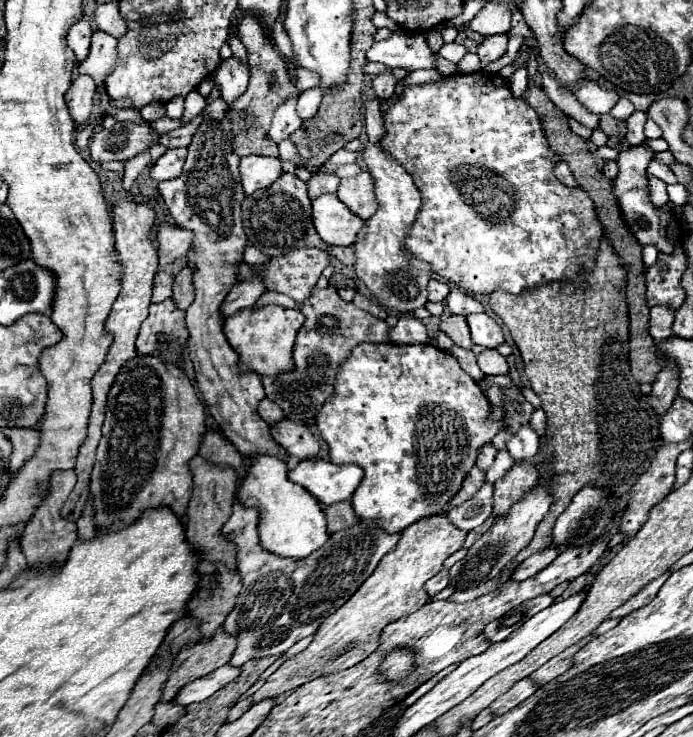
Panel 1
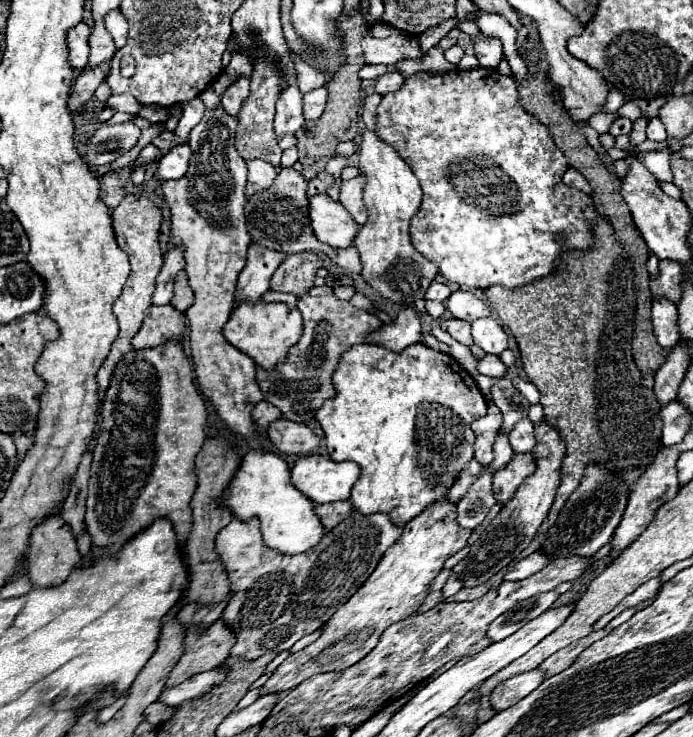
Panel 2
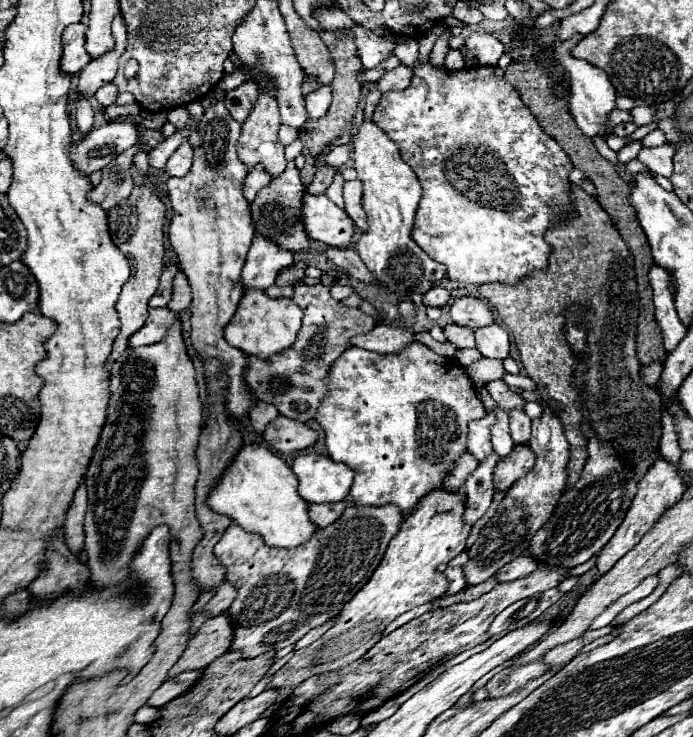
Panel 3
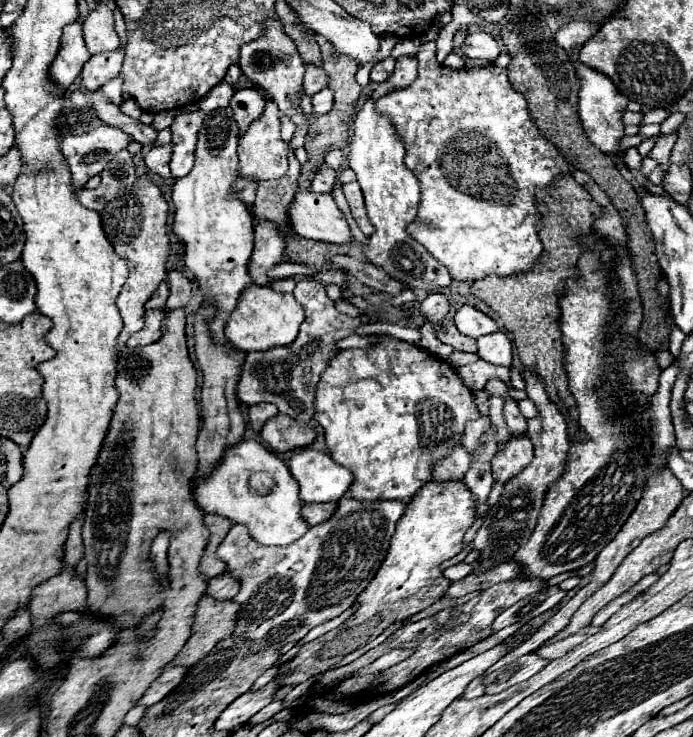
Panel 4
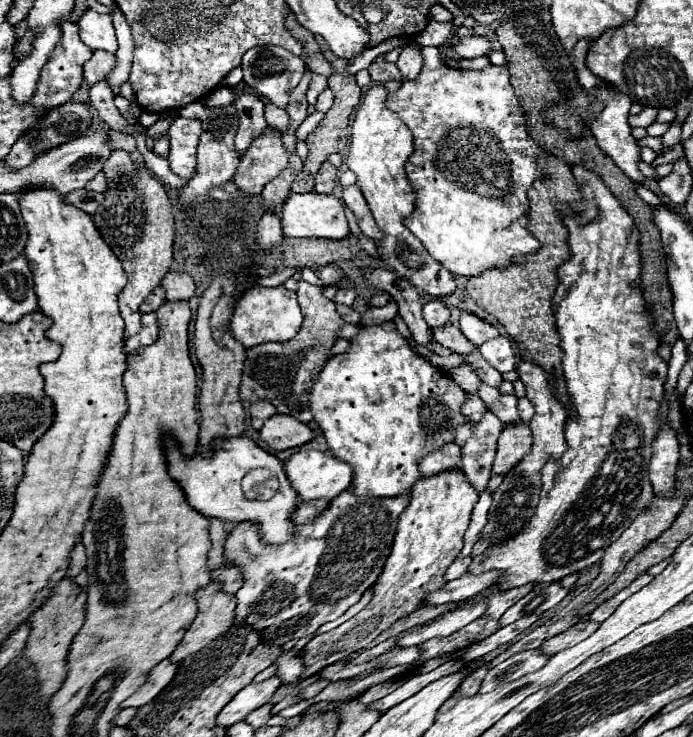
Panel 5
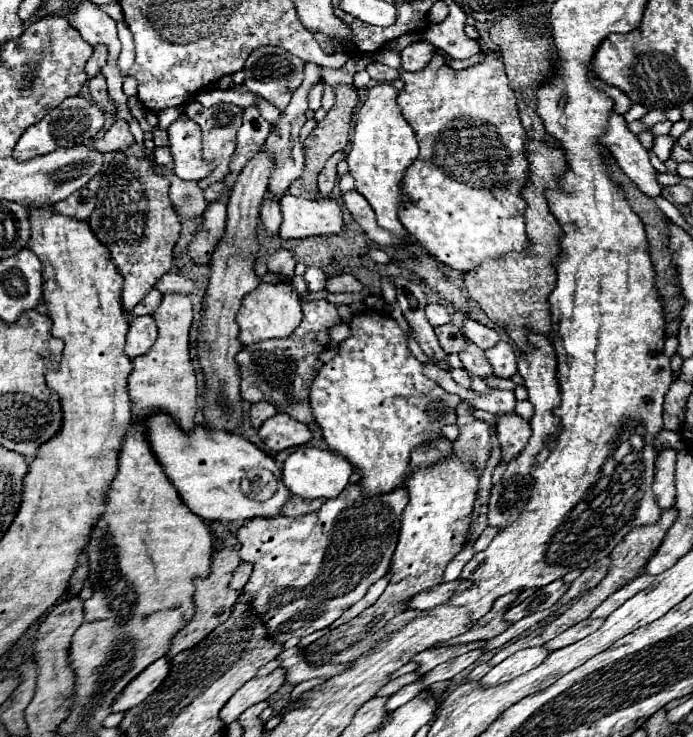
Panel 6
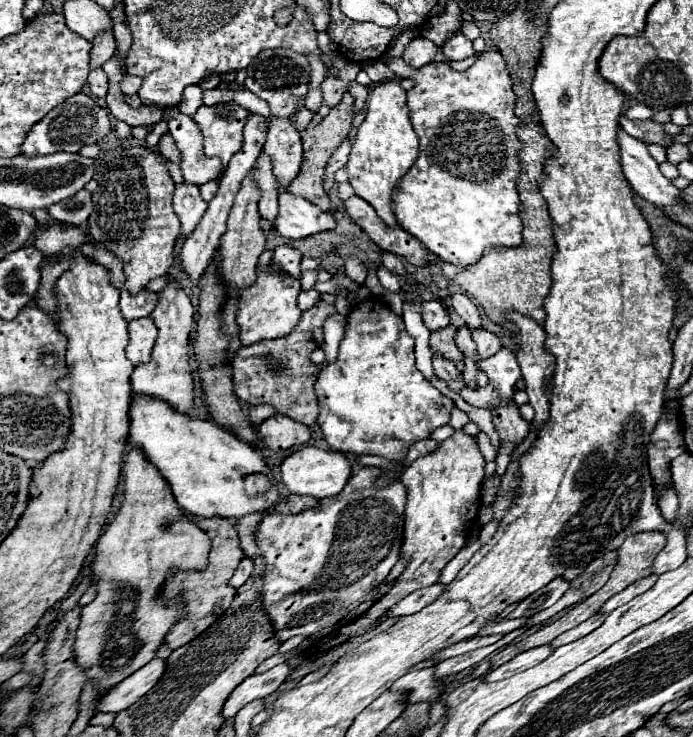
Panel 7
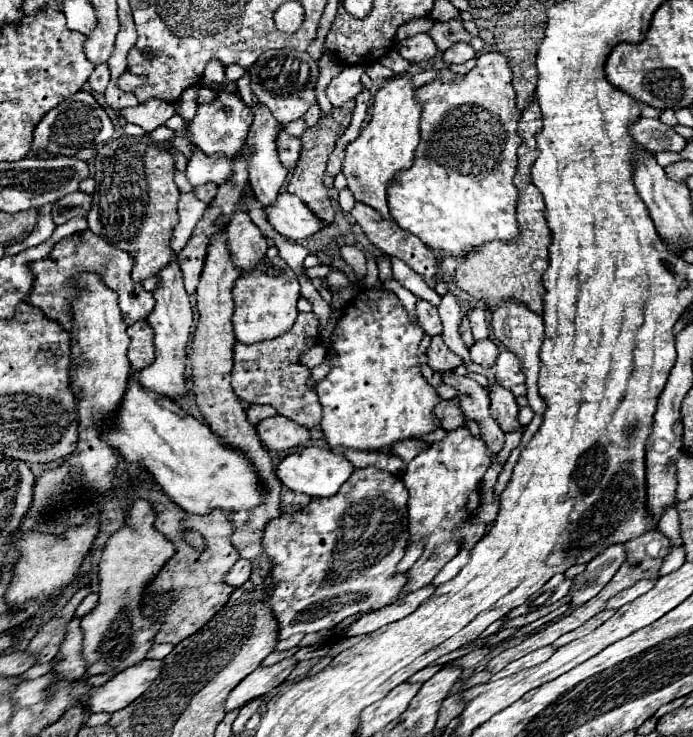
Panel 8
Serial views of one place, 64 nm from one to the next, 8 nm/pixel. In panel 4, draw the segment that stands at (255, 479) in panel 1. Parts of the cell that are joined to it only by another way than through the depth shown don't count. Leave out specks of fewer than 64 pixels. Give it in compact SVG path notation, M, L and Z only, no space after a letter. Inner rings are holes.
M242 440L232 446L232 450L224 450L224 458L220 458L220 466L212 470L212 478L208 478L208 482L200 482L200 476L196 476L192 496L202 512L220 514L232 522L248 526L252 538L264 546L288 546L308 530L308 524L300 516L302 500L298 496L298 482L292 478L284 462L256 440ZM262 470L270 472L276 480L276 488L266 496L258 496L248 490L250 474Z

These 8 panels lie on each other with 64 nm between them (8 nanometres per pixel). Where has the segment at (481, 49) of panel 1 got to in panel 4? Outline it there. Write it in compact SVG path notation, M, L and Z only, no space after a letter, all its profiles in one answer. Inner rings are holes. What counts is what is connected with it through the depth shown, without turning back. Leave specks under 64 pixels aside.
M474 32L466 36L462 54L466 58L484 58L488 62L494 62L494 58L500 54L500 44L486 32Z

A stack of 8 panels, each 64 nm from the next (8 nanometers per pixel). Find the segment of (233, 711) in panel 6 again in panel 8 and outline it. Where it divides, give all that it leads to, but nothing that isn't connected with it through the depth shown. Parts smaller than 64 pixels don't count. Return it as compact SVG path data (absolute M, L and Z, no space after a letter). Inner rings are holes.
M284 658L278 664L272 666L258 666L254 672L250 672L228 696L226 700L226 712L234 710L234 708L242 708L246 702L268 694L272 688L280 686L286 676L294 670L294 666L298 664L298 660L292 658Z

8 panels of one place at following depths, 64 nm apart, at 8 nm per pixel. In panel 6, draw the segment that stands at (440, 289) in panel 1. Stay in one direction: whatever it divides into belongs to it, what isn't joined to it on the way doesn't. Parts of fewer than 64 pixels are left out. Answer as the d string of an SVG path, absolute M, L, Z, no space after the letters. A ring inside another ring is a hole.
M432 302L432 304L426 306L426 318L428 318L428 322L430 322L434 328L440 326L440 324L448 324L448 322L450 322L448 310L446 310L442 304L438 304L438 302Z

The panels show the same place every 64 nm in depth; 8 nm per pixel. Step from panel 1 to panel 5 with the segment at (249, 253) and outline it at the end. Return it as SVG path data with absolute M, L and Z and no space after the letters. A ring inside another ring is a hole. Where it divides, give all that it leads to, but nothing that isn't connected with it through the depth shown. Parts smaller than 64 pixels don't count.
M264 210L260 222L258 222L258 246L260 250L268 250L284 240L282 226L280 226L280 214L268 214Z

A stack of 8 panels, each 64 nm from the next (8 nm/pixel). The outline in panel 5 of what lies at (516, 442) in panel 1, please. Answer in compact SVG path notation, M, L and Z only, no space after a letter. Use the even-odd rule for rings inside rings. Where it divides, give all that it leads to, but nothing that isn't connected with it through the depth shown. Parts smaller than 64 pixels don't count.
M502 394L492 406L486 406L486 410L490 410L492 414L496 414L504 424L512 424L512 422L520 422L518 410L516 410L516 396L506 396Z

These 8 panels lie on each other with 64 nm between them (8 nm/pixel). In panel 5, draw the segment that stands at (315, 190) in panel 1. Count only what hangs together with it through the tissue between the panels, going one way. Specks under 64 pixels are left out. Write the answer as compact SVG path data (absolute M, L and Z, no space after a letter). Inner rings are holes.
M324 162L316 174L316 192L330 194L334 190L336 178L338 178L338 170L330 162Z

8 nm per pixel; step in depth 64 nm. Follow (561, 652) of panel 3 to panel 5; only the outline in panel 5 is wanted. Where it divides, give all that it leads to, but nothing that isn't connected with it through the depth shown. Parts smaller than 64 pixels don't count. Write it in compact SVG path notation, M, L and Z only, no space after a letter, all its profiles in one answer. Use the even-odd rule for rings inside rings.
M592 620L578 622L578 624L572 626L570 630L566 630L566 632L562 632L562 634L550 638L548 642L544 642L544 644L542 644L542 652L546 652L548 656L554 656L556 652L566 650L566 648L578 644L580 640L588 638L592 632L598 630L598 626L600 626L600 624L598 624L598 622L592 622Z

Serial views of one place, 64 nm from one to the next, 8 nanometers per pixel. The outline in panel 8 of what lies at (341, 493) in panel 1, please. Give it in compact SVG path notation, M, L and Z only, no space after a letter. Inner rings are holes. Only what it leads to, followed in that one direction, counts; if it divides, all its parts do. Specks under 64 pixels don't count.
M318 446L302 448L300 452L286 456L276 468L276 476L286 488L294 492L304 492L310 496L326 496L326 498L336 494L340 486L350 478L352 472L354 472L354 466L342 454L332 452L328 448L318 448Z

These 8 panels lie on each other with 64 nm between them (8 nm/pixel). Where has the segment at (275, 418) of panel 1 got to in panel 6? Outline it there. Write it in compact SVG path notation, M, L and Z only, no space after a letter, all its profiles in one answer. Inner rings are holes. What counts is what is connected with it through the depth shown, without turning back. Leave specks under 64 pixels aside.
M258 402L258 404L252 404L250 408L250 422L254 428L260 428L264 420L268 420L270 416L276 414L276 408L270 404L270 402Z

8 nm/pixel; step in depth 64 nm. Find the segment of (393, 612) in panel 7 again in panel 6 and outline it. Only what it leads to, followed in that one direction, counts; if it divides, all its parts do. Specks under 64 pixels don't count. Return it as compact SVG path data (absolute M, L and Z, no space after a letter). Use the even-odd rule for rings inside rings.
M454 580L454 582L442 582L440 586L434 586L434 588L428 588L428 590L422 590L420 594L412 596L408 600L408 610L430 610L430 608L436 608L440 604L444 604L456 590L464 590L468 588L468 582L466 580Z

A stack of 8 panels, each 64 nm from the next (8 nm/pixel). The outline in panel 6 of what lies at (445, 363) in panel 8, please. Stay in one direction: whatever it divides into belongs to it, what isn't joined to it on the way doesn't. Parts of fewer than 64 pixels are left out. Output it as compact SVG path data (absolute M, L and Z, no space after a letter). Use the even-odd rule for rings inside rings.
M444 324L444 326L438 326L434 328L436 336L438 336L438 342L442 346L442 350L446 354L460 354L466 346L466 340L464 340L464 334L462 330L458 330L456 326L452 324Z

